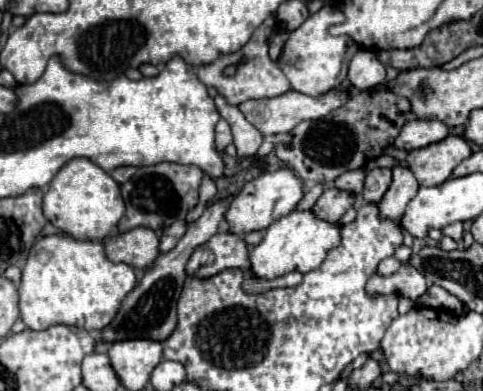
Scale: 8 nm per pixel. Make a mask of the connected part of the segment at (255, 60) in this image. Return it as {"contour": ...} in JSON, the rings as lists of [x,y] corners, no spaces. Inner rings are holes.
{"contour":[[[269,17],[259,29],[255,29],[253,37],[249,39],[243,49],[237,53],[229,53],[213,61],[211,65],[201,65],[197,69],[199,81],[207,87],[215,87],[231,105],[239,105],[247,99],[263,99],[263,97],[277,97],[289,91],[289,81],[283,75],[283,71],[269,59],[267,55],[267,33],[271,33],[275,27],[275,19]]]}

